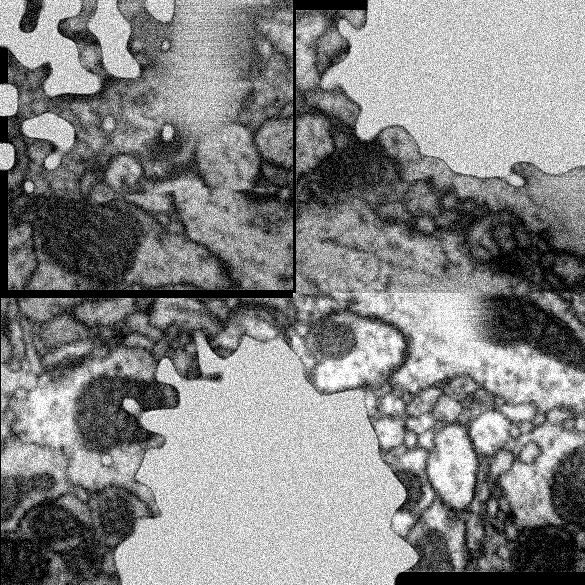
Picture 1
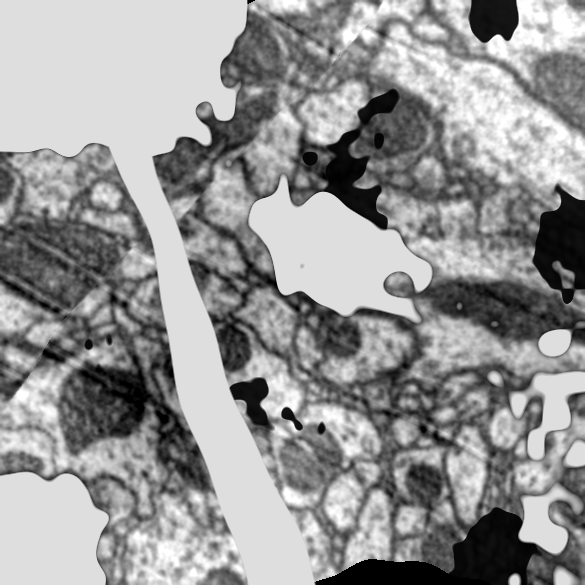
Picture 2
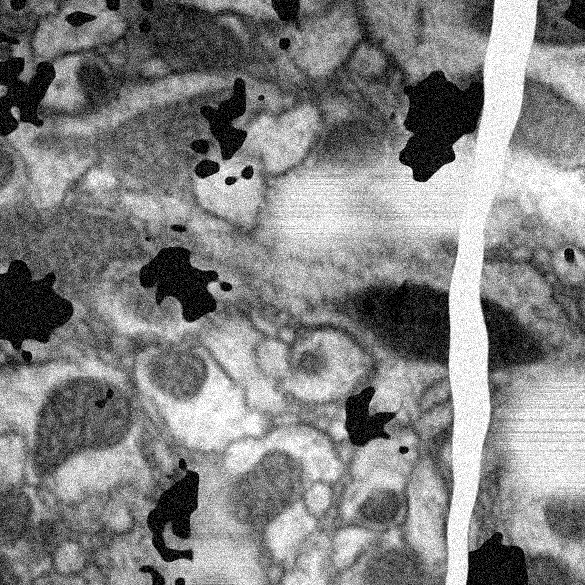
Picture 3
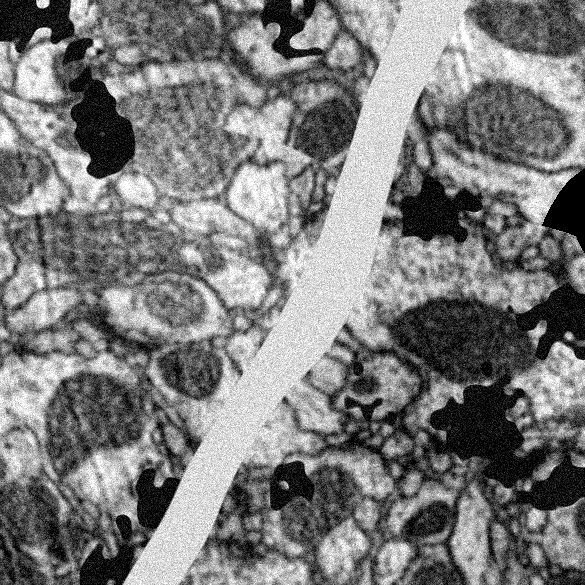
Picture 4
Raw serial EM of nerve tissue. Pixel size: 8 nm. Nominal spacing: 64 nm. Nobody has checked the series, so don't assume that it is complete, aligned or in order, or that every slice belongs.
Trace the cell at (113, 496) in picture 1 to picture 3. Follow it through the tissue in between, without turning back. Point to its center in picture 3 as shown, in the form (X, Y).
(85, 518)

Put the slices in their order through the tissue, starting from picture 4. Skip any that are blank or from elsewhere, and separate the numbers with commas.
4, 3, 2, 1

